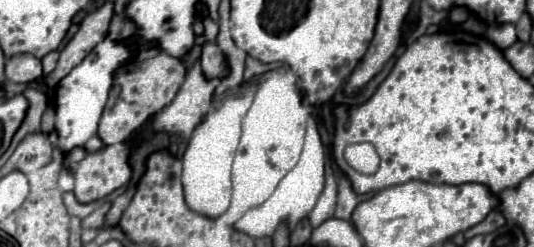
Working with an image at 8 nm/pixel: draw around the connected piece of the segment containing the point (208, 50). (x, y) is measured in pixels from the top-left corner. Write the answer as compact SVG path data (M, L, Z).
M203 44L201 68L203 68L203 74L205 74L207 80L229 76L227 62L225 62L225 58L219 54L219 48L217 48L215 44Z

